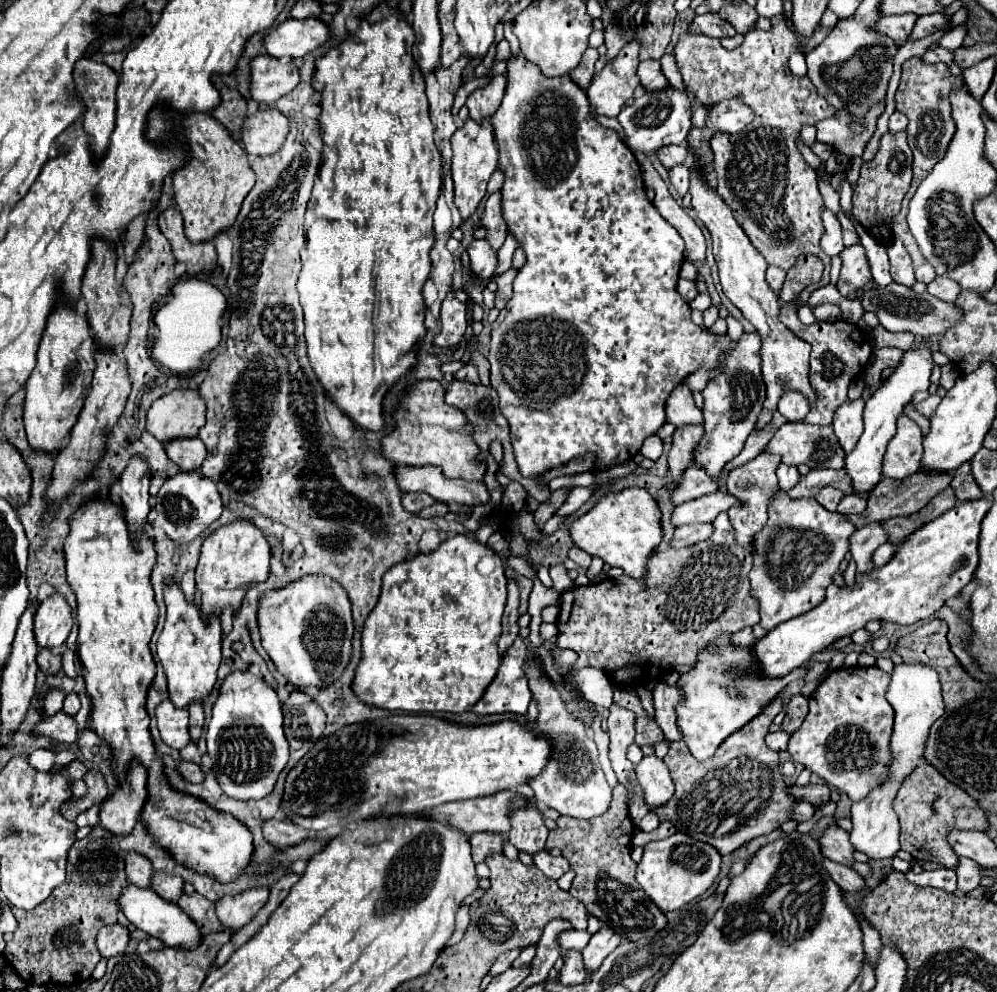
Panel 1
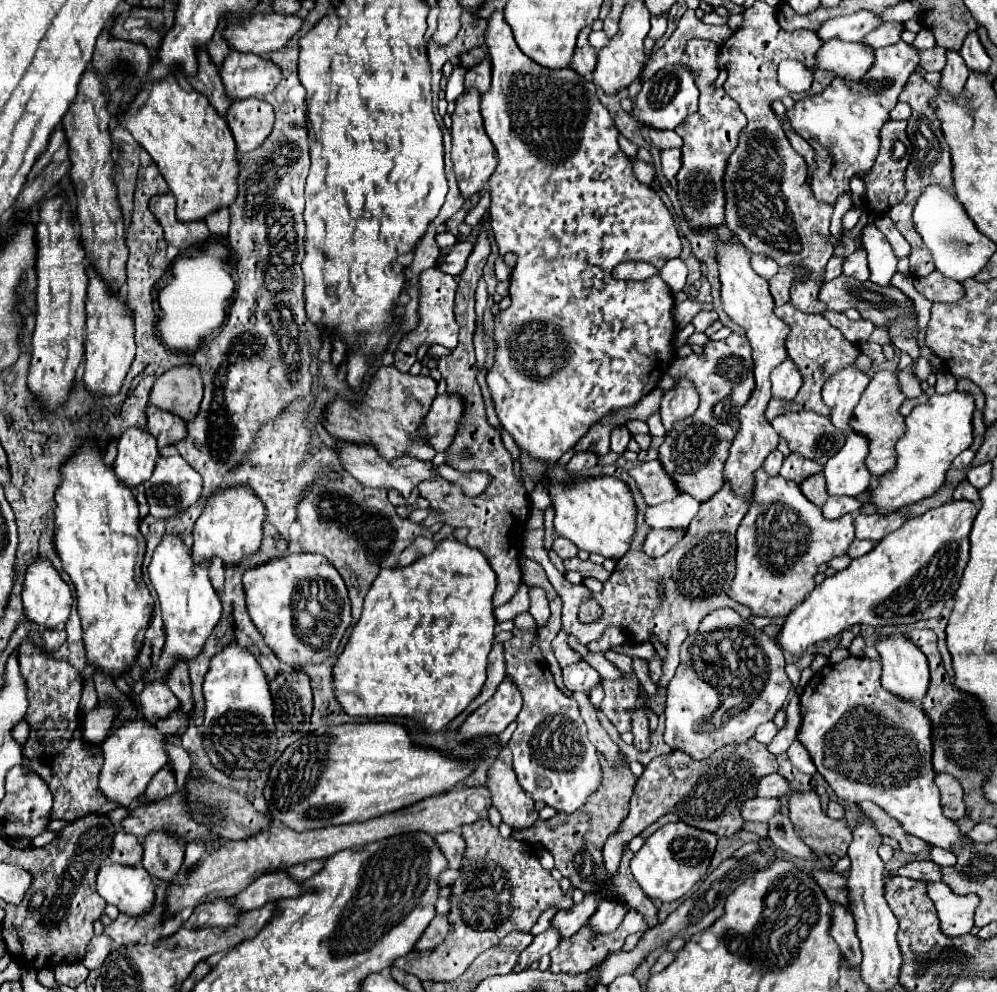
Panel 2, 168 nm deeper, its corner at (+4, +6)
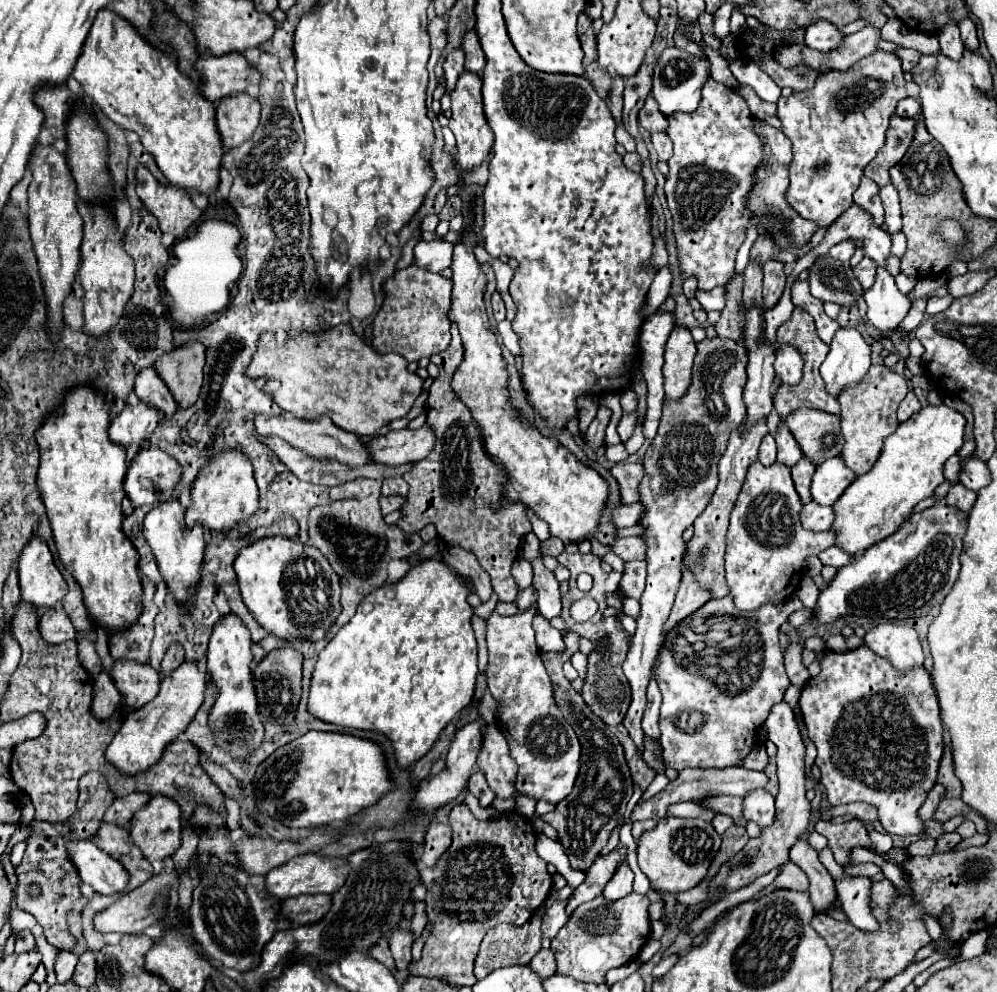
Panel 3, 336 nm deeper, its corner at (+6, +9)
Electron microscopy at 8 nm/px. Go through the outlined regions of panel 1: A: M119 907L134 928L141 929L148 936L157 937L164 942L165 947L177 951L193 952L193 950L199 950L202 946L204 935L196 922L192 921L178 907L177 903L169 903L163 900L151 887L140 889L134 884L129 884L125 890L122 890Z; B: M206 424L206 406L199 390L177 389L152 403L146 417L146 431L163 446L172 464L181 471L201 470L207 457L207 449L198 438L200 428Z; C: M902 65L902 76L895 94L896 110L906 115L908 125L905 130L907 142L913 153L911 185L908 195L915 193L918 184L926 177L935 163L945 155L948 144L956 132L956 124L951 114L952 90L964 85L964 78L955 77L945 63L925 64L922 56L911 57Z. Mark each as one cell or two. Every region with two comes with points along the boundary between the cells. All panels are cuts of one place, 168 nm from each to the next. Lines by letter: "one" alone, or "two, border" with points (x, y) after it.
A: one
B: two, border (197, 437), (178, 438), (175, 441), (170, 441), (165, 446)
C: one

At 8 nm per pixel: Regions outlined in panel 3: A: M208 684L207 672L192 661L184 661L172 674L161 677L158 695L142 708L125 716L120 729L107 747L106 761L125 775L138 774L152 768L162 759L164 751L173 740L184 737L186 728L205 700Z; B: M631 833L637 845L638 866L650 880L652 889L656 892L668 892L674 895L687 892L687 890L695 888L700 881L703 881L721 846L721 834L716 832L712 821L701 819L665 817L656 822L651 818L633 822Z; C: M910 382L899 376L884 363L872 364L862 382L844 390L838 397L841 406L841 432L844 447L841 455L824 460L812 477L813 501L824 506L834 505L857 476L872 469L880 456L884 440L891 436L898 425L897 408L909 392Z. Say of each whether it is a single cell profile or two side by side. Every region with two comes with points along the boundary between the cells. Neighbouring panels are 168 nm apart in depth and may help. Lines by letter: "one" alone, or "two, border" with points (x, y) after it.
A: one
B: two, border (657, 822), (654, 827), (646, 830), (640, 836), (637, 846)
C: two, border (841, 455), (844, 463), (857, 475)

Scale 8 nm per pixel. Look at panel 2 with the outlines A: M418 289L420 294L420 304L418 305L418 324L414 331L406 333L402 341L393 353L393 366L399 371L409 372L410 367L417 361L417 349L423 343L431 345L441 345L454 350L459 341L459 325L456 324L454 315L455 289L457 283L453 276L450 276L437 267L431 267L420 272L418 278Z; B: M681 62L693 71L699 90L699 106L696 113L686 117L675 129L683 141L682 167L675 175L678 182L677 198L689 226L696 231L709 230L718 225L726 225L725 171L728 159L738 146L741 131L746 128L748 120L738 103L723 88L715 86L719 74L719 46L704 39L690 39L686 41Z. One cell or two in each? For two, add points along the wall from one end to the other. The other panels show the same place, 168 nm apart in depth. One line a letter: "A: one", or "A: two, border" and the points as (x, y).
A: one
B: one

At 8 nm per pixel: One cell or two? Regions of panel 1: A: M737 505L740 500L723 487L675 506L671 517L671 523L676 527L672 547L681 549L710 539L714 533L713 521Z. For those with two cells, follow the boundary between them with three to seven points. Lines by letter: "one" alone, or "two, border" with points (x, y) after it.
A: two, border (711, 523), (688, 523), (676, 528)

